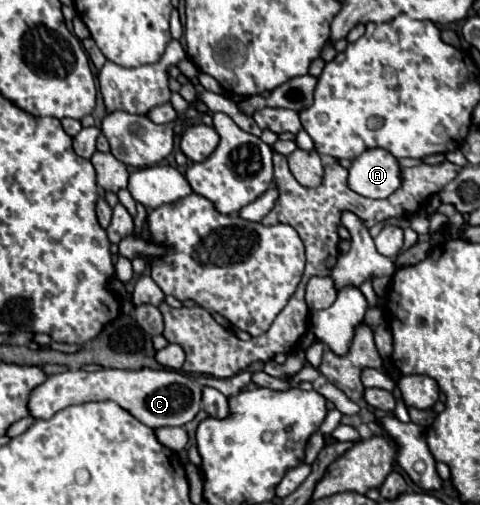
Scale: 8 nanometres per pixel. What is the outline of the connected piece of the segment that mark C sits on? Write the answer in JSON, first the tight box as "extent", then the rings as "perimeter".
{"extent":[27,369,201,427],"perimeter":[[[101,369],[101,371],[65,371],[49,375],[41,385],[29,393],[27,409],[35,419],[51,419],[57,411],[87,401],[113,401],[131,413],[143,425],[157,427],[181,427],[189,423],[201,409],[201,387],[185,373],[169,369]]]}

